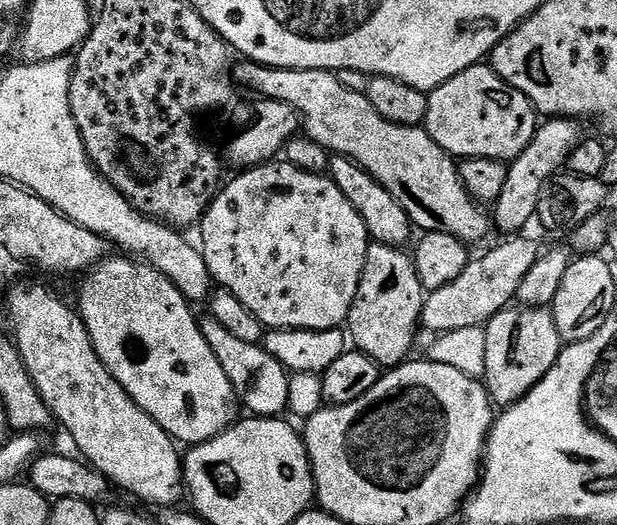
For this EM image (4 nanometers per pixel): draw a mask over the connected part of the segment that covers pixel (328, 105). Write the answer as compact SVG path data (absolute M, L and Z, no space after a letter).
M247 60L241 63L241 66L239 63L234 70L235 81L241 87L242 85L249 86L250 89L264 94L260 96L265 99L285 102L295 108L302 119L303 133L313 142L322 144L333 155L358 163L375 182L382 184L382 188L386 188L386 192L390 192L390 196L394 196L394 200L398 200L398 204L402 204L402 208L408 214L408 219L417 231L446 232L466 244L473 244L472 242L482 241L487 236L488 229L490 231L493 229L494 222L489 211L487 214L484 211L487 209L470 196L470 192L464 186L464 181L460 179L457 159L447 154L428 135L427 130L418 126L394 124L378 116L378 112L374 112L374 104L370 104L367 93L352 92L331 70L283 70L273 66L258 66Z

